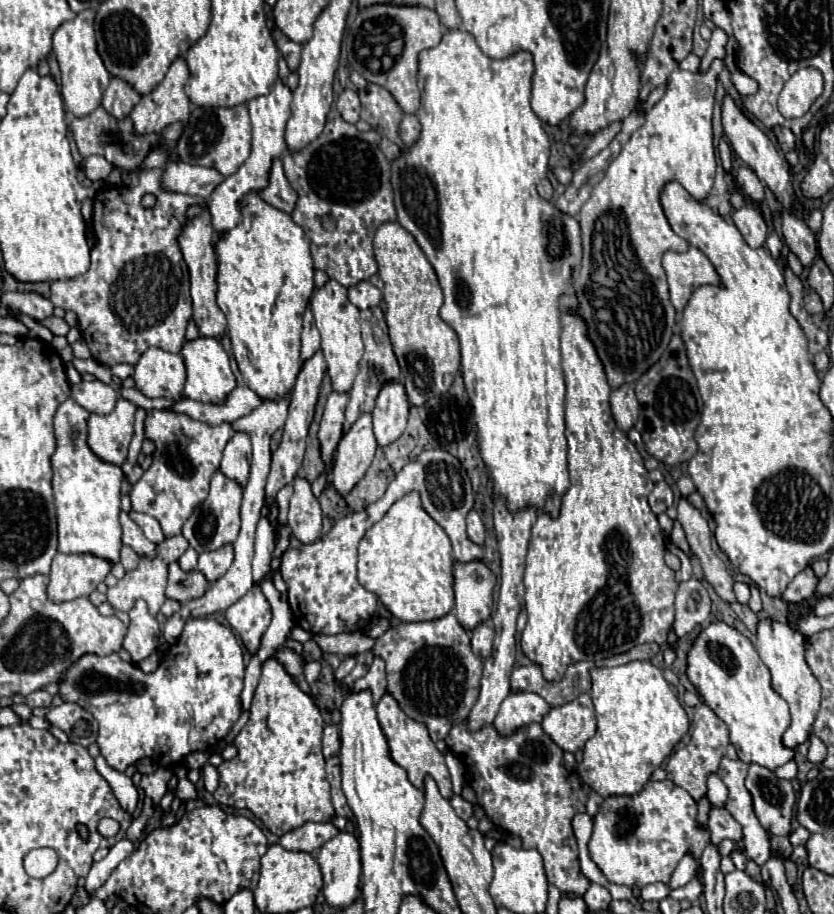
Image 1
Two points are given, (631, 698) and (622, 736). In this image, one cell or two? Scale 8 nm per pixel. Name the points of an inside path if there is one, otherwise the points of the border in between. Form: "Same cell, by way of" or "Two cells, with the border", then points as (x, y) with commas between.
Same cell, by way of (618, 714)

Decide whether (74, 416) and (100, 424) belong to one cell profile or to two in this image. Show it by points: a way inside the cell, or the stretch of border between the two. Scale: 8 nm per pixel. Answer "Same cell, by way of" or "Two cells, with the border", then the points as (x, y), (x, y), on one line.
Two cells, with the border (91, 414), (88, 419), (87, 440), (90, 449), (93, 449), (94, 453), (104, 461), (121, 466)

